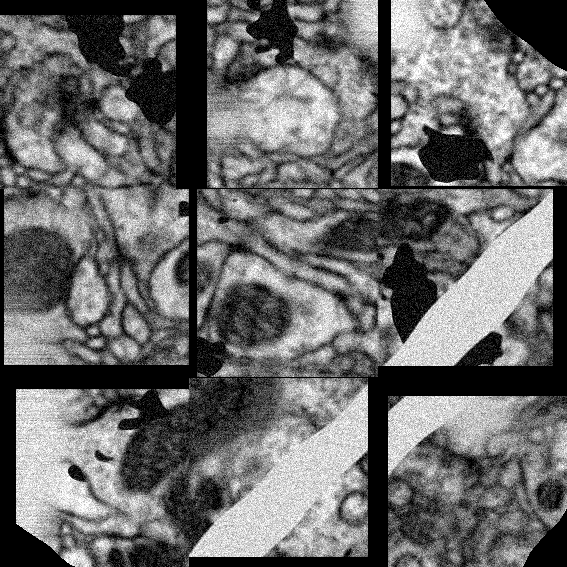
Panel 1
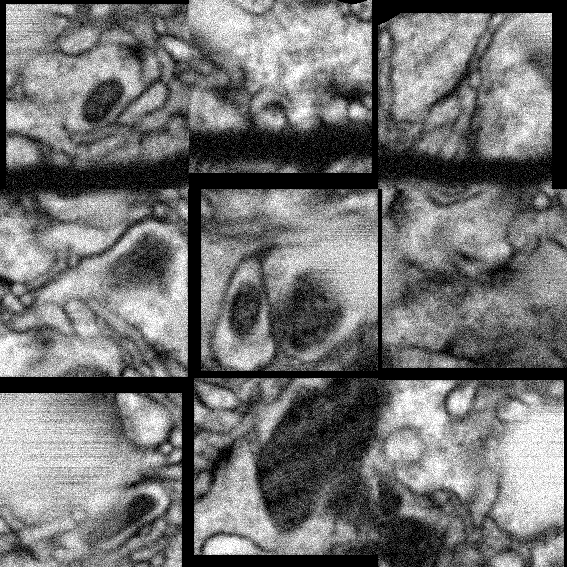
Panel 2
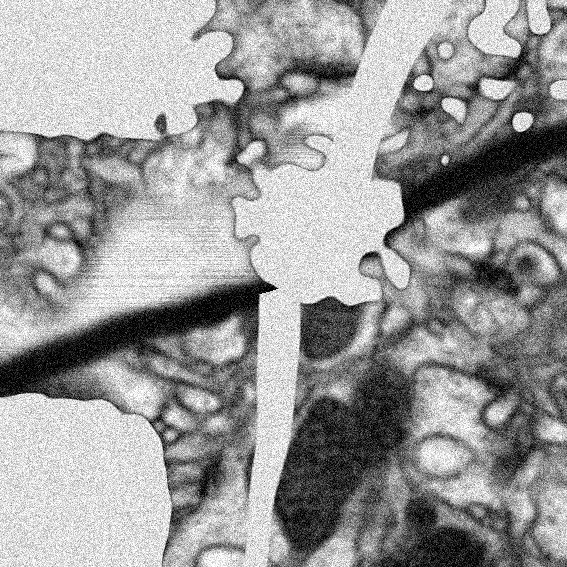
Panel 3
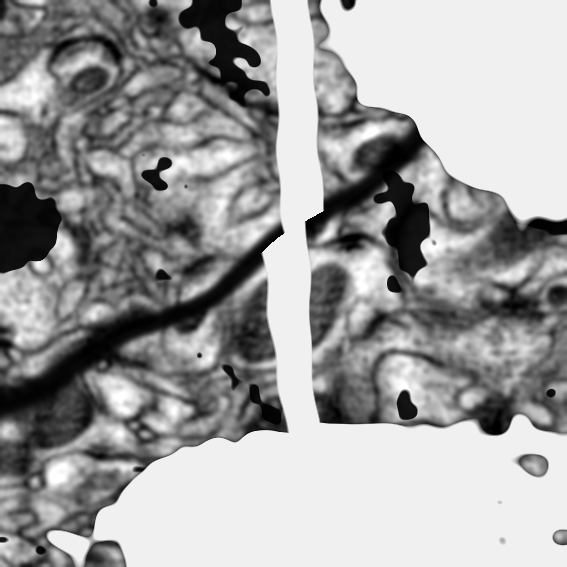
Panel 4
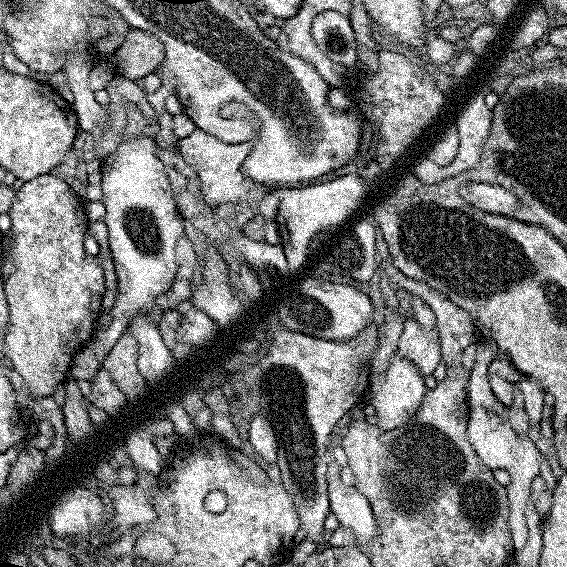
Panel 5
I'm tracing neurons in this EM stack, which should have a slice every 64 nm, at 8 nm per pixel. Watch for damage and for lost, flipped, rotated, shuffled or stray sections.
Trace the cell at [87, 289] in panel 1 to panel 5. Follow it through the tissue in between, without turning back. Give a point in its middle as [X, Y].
[396, 395]

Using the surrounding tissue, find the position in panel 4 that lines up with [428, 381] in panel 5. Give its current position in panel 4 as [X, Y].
[136, 422]

